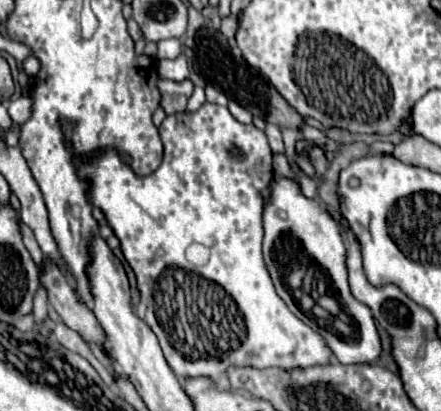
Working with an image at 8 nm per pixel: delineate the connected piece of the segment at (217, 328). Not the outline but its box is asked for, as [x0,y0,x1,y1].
[79,103,331,381]

